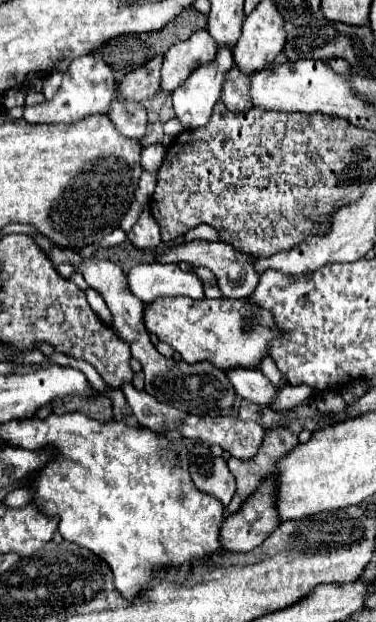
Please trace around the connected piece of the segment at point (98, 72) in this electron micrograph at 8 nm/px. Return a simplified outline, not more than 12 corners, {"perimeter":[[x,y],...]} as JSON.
{"perimeter":[[73,59],[53,99],[25,107],[29,123],[71,125],[109,111],[115,73]]}

